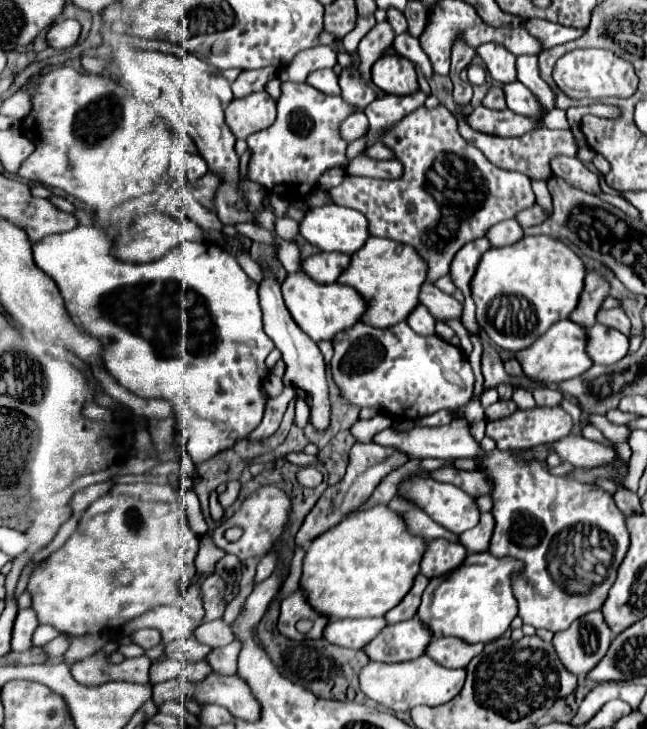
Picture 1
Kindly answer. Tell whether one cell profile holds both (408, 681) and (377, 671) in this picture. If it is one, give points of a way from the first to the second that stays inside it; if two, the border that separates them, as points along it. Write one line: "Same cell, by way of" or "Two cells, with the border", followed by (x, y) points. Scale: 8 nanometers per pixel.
Same cell, by way of (393, 673)

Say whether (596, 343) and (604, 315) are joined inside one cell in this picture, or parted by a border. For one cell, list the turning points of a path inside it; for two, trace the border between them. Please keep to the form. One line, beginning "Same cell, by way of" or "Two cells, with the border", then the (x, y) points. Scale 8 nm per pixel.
Two cells, with the border (596, 323), (604, 324), (609, 328), (614, 328), (615, 330), (621, 332), (621, 334), (624, 334), (625, 336), (629, 337)

